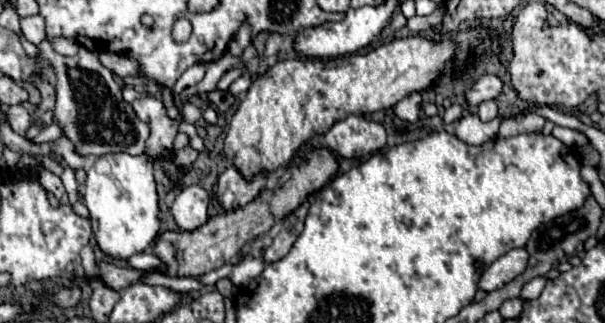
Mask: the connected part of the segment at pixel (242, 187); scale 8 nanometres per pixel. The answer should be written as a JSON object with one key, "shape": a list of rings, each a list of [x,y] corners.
{"shape":[[[227,166],[227,170],[219,176],[219,192],[217,200],[223,208],[241,208],[255,200],[265,184],[265,176],[259,174],[251,182],[247,182],[235,166]]]}

